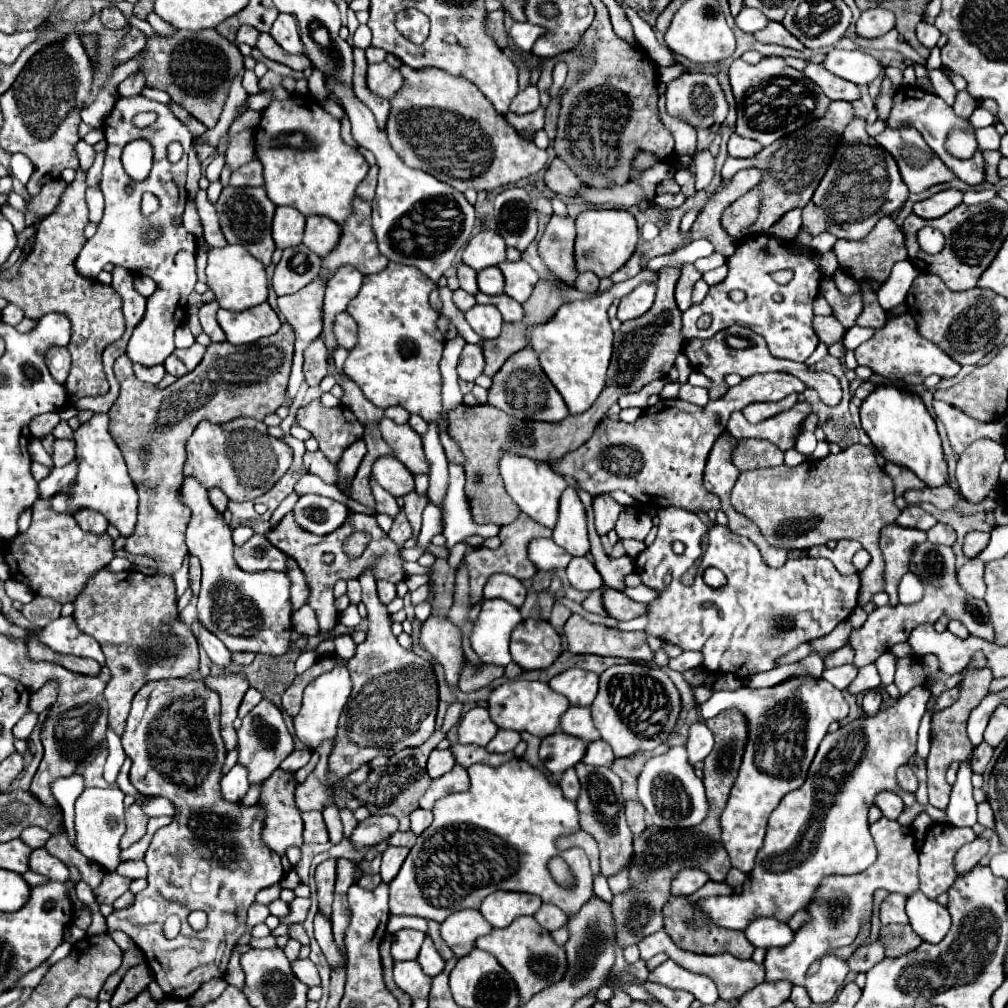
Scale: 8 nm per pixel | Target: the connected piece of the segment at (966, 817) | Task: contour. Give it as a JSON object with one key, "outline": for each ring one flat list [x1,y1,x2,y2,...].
{"outline":[[963,760,959,764,957,782,953,784,951,802,947,808,947,820,953,826,973,826,977,822,977,802,973,798,971,774,969,760]]}

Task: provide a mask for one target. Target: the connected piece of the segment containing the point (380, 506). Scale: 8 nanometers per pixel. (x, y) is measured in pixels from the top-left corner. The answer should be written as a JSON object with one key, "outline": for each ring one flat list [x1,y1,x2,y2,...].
{"outline":[[371,478,371,490,373,490,373,496,375,496,375,502,377,502,377,512,385,512,389,514,391,518,399,512,399,506,395,502,395,498,391,494,387,494,387,490,383,490,375,478]]}

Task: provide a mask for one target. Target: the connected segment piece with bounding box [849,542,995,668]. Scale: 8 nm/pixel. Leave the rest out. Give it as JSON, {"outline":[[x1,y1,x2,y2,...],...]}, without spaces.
{"outline":[[923,542,915,548,913,552,913,560,911,560,911,568,913,574,917,574,923,582,925,582,925,596,915,602,915,604,897,604,897,606,883,606,877,608,873,614,869,614,867,622,853,630,849,636,849,646,855,648,855,666,867,666,871,662,875,662,883,652,887,652,887,648,891,648,897,642,907,642,911,630,919,624,935,624,939,616,947,616,953,620,959,620,967,626,967,630,973,636,985,638,995,642,995,632,993,626,989,622,989,610,985,600,977,600,971,598,969,594,965,594,959,586,957,586,957,578,955,578,955,554,949,546,939,546,939,544,931,544,931,542]]}

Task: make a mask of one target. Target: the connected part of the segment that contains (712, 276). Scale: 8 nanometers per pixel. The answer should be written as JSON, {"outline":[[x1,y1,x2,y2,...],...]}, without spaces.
{"outline":[[721,266,721,268,717,268,717,270,705,272,705,274,703,274,703,280,705,280,709,286,713,286,713,284,719,284,725,276,727,276,727,266]]}

